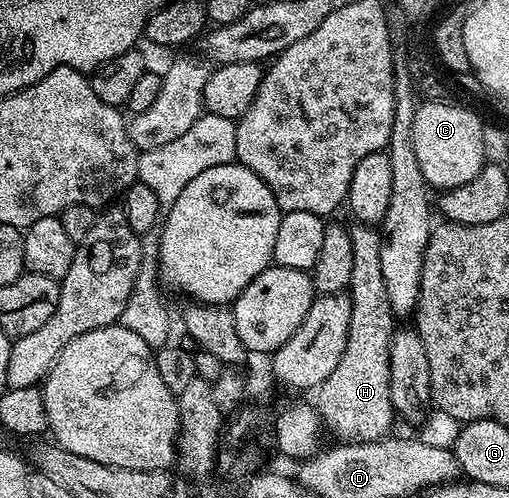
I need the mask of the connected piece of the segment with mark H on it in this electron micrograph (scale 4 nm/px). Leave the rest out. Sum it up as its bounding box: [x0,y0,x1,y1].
[315,224,395,444]

